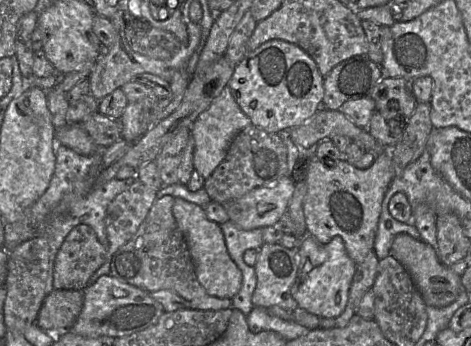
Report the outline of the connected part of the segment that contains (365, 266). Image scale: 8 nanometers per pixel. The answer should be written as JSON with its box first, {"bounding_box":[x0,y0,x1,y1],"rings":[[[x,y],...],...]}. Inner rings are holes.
{"bounding_box":[333,251,378,328],"rings":[[[371,251],[361,263],[356,264],[347,305],[342,314],[335,318],[333,328],[343,328],[357,314],[360,301],[374,284],[378,263],[378,257]]]}

